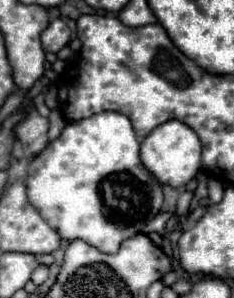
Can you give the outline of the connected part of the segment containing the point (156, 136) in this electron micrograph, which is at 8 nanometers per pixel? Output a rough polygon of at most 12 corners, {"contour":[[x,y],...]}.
{"contour":[[181,121],[143,139],[141,163],[173,189],[195,179],[201,141]]}

